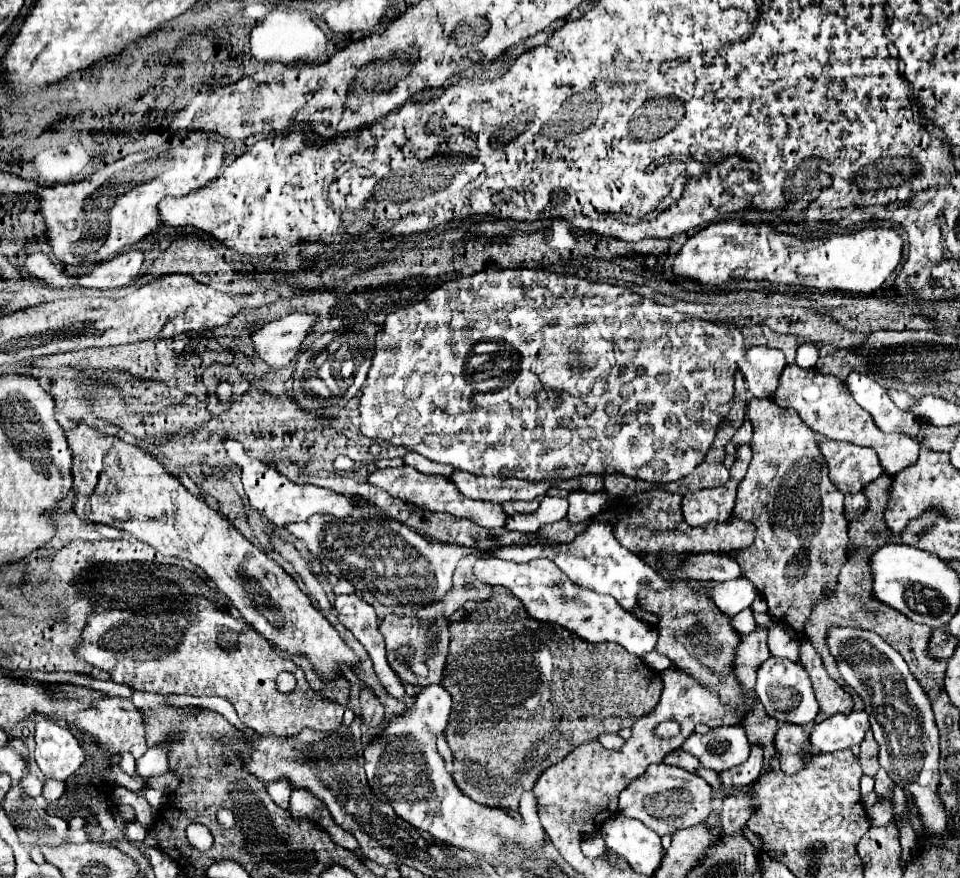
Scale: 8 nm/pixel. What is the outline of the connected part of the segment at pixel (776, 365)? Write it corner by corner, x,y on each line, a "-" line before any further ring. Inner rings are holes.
755,345
747,347
745,361
739,365
739,371
745,375
747,389
753,397
773,397
777,379
785,366
785,355
781,349

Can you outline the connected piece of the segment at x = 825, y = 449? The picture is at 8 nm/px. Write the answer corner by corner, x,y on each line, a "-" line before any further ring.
821,435
817,441
829,465
829,477
841,493
857,493
883,473
877,453
869,447
829,441

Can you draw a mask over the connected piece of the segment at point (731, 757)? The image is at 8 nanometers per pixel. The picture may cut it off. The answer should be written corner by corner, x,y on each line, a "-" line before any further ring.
739,725
709,729
709,733
693,733
685,739
683,749
695,755
703,767
717,773
737,767
749,757
749,743

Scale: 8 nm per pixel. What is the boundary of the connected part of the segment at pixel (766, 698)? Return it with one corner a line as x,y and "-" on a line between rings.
769,657
769,661
765,661
757,671
757,697
761,699
767,715
775,717
777,721
807,725
807,723
813,723
819,713
813,687
809,685
809,675
795,661

